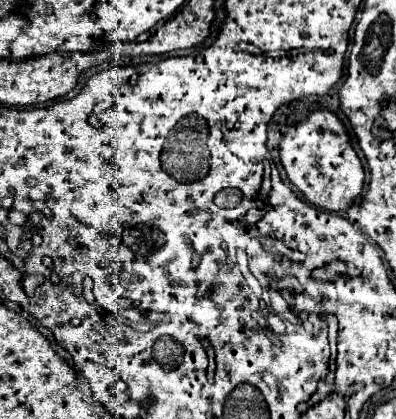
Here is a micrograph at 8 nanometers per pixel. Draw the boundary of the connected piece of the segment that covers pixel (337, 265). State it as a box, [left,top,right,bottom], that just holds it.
[312,260,346,281]

